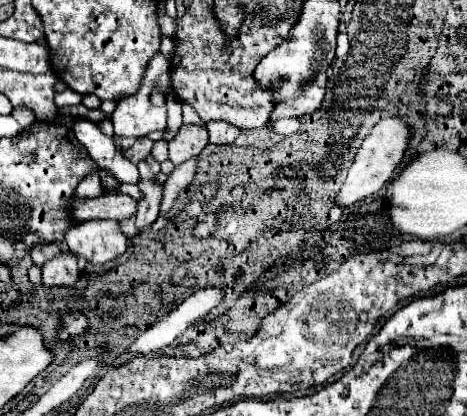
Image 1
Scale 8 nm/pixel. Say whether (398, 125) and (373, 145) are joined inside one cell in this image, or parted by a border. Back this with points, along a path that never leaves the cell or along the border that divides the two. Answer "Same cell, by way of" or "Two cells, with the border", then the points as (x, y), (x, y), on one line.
Same cell, by way of (386, 138)

